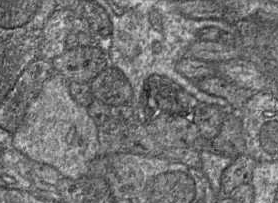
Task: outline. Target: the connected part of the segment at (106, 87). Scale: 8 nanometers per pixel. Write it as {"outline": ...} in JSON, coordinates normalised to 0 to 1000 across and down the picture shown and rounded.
{"outline":[[[399,325],[363,350],[327,404],[338,478],[392,522],[471,512],[478,453],[446,365]]]}

